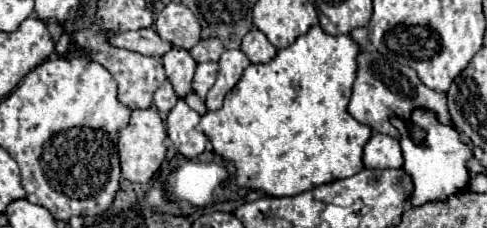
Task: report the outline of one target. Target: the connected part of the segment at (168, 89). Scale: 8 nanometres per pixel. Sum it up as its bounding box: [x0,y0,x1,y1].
[153,80,177,118]

